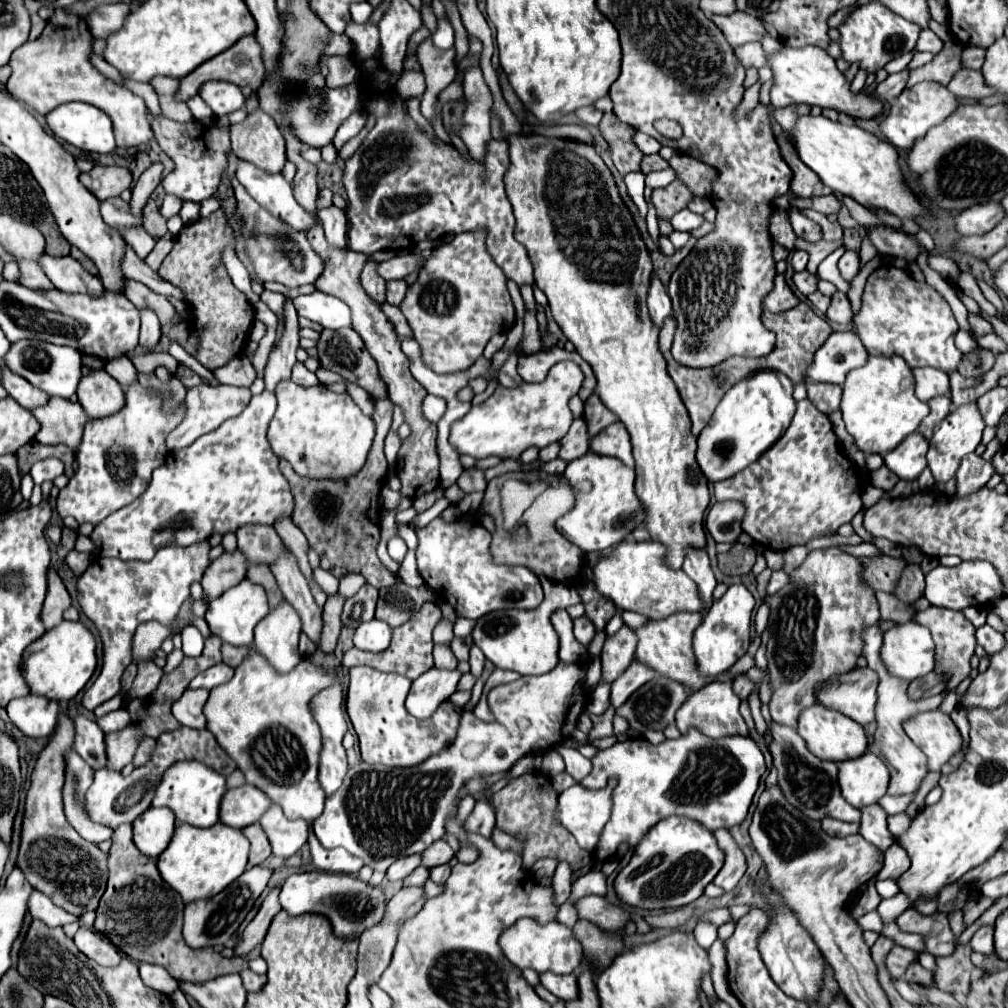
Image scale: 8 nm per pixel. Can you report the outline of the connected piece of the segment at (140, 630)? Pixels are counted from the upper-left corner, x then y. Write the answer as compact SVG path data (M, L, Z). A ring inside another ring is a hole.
M175 619L169 625L163 625L159 621L147 621L143 625L137 627L137 633L133 637L133 657L135 663L141 659L153 659L155 657L155 649L161 647L161 643L167 637L173 637L177 633L181 633L187 625L181 623L179 619Z

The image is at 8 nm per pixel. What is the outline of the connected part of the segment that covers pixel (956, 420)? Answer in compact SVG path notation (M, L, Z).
M977 405L955 409L951 415L947 415L947 419L943 419L943 423L939 423L939 427L935 427L933 439L929 441L929 453L927 453L927 465L935 477L935 483L947 483L949 479L955 477L961 459L967 453L975 451L977 445L981 443L983 429L985 429L985 423L979 415Z

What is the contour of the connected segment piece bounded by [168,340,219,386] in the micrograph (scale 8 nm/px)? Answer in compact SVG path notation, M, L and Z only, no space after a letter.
M171 340L169 344L169 354L173 356L178 363L181 363L189 368L191 368L194 372L196 372L199 376L207 379L210 382L210 385L219 385L219 382L214 377L212 372L205 368L201 363L199 363L193 356L189 355L184 348L178 344L176 341Z

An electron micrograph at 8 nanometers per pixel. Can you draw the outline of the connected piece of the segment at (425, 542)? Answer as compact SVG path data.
M463 515L455 521L437 517L427 527L417 529L417 569L427 587L453 605L459 617L479 619L497 609L535 609L543 601L543 589L527 567L501 565L491 555L491 533L473 517Z

